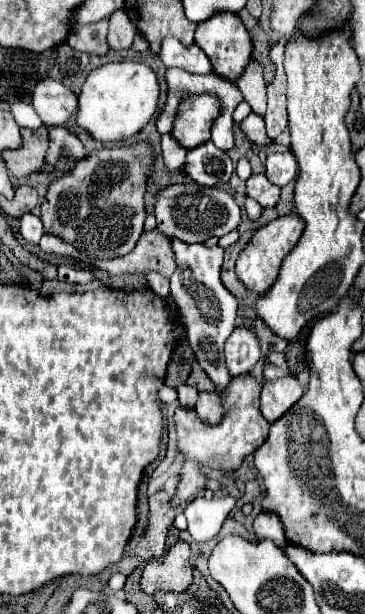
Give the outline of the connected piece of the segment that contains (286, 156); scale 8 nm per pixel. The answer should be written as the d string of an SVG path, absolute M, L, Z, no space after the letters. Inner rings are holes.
M276 152L266 158L266 178L276 186L284 186L296 178L298 162L292 152Z

